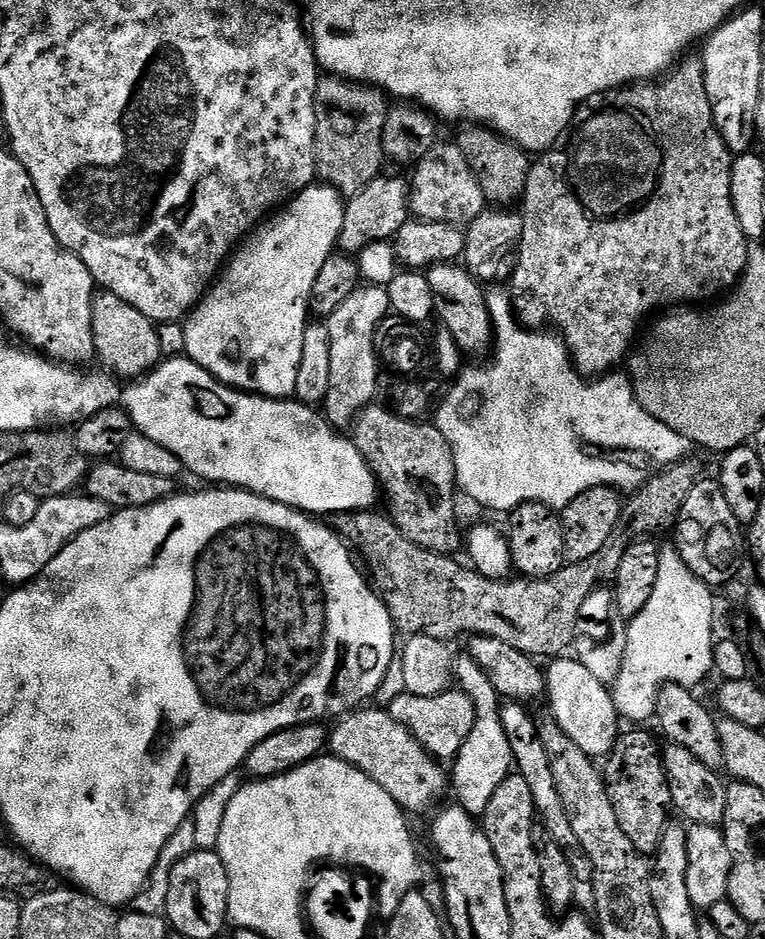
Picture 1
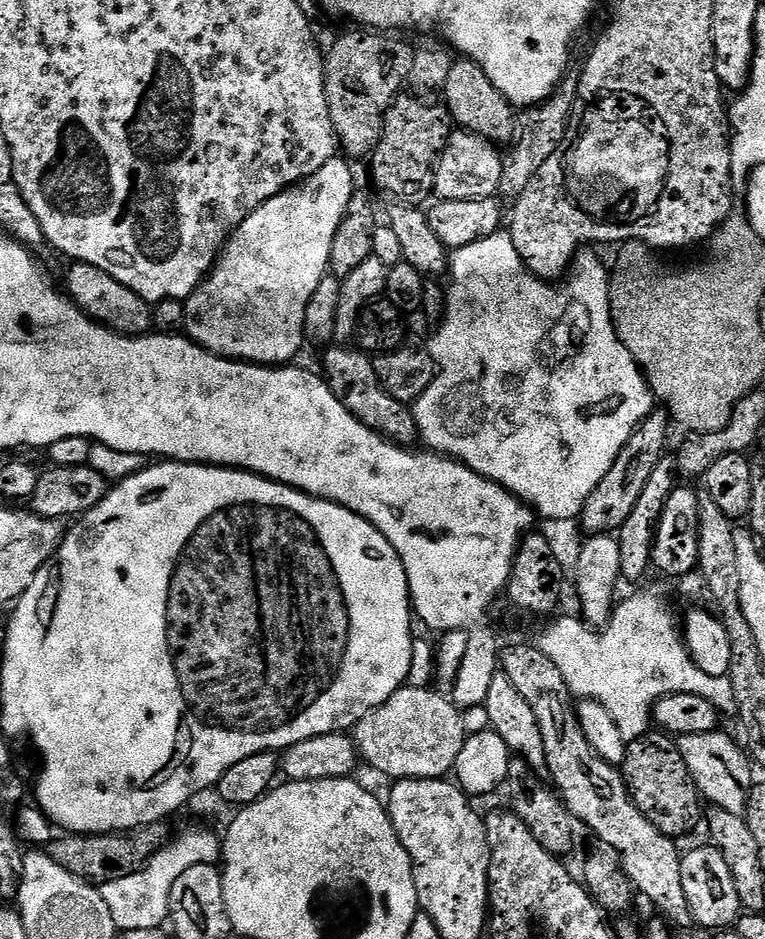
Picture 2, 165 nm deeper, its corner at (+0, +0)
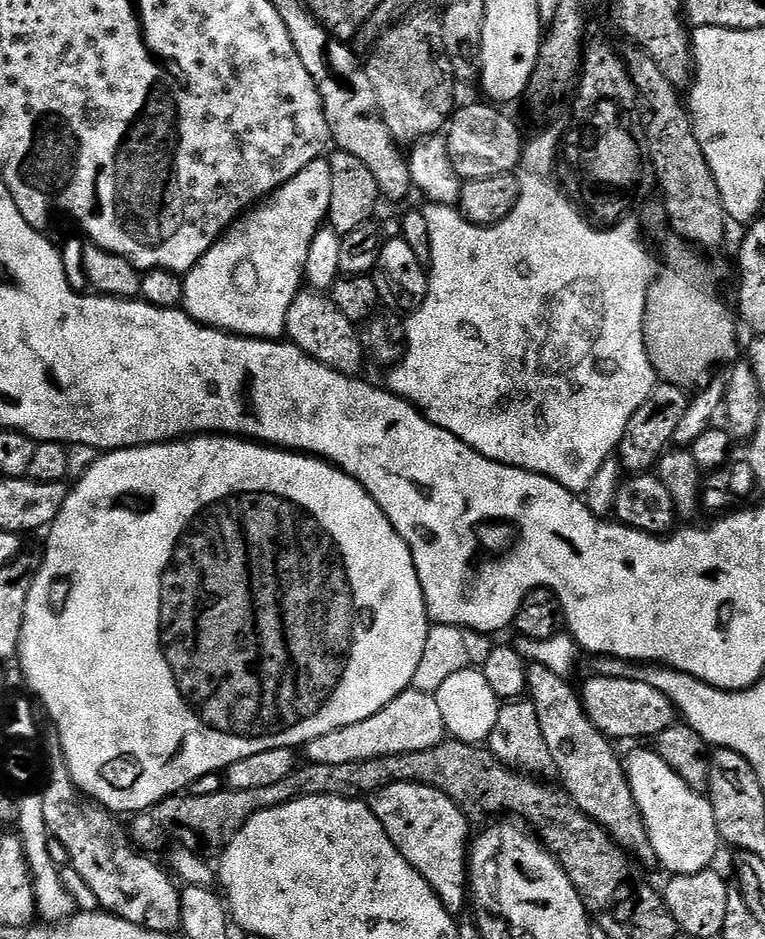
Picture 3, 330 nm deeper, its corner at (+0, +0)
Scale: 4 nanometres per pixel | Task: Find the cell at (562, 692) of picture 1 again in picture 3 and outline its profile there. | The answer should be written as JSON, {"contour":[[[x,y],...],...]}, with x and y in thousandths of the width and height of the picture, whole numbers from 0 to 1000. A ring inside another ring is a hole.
{"contour":[[[829,794],[821,805],[817,804],[814,808],[816,823],[820,824],[820,833],[825,839],[825,845],[829,846],[830,856],[835,860],[835,866],[839,867],[841,878],[844,880],[846,892],[851,897],[851,903],[856,907],[858,916],[867,920],[867,922],[876,927],[875,930],[880,932],[894,932],[897,930],[912,930],[922,928],[929,920],[927,920],[936,912],[939,901],[941,902],[940,886],[937,884],[937,875],[933,873],[933,865],[931,855],[925,850],[915,845],[911,840],[905,839],[903,836],[895,833],[895,831],[885,824],[882,820],[867,808],[863,804],[856,801],[856,798],[837,797],[842,794]]]}

